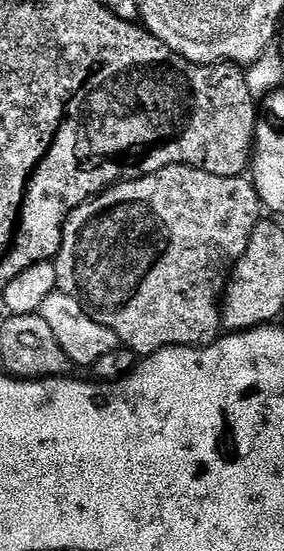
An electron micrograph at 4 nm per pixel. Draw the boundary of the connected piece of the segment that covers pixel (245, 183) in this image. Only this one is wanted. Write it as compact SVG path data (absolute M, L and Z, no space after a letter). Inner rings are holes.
M170 166L169 168L161 168L161 172L153 172L144 178L129 180L128 182L118 182L116 186L110 186L108 190L98 194L96 198L90 198L85 204L81 204L73 211L73 213L71 213L69 222L72 227L79 223L79 217L83 218L83 222L87 222L87 228L91 228L91 230L95 228L93 222L97 222L97 234L95 234L95 240L105 240L105 248L109 246L109 250L105 250L105 256L101 256L101 260L103 260L105 264L95 266L95 258L91 258L91 264L93 264L91 272L93 272L93 274L91 274L91 272L89 272L89 274L85 272L85 276L89 278L87 284L73 284L73 286L82 286L82 289L77 293L77 297L80 302L84 302L87 298L93 298L93 302L95 302L95 298L99 298L97 304L103 306L103 304L107 304L107 300L109 300L109 298L101 300L103 294L109 294L109 296L111 296L111 294L117 294L117 296L111 296L113 302L109 300L109 304L115 306L115 308L119 306L119 312L113 312L113 314L95 314L93 320L97 320L97 324L105 324L105 328L112 330L119 338L120 343L122 343L126 349L133 351L137 356L155 354L161 348L169 348L170 346L210 346L216 338L220 337L221 299L227 289L231 271L234 270L236 264L239 262L239 258L247 250L247 237L251 235L253 228L261 220L259 210L261 211L259 193L255 190L254 181L247 176L240 176L237 178L230 178L229 176L213 176L209 172L198 170L192 166ZM141 204L145 204L145 206L151 208L151 212L145 212L147 218L149 218L149 230L147 230L147 228L141 228L141 222L139 222L139 228L137 228L137 222L133 220L133 212L137 212L137 208L139 208L139 212L141 212ZM123 228L127 228L127 240L131 238L129 228L135 230L135 232L133 232L133 240L137 240L137 236L139 236L139 242L135 242L135 246L129 248L129 244L127 244L127 248L123 248L123 246L119 248L119 246L113 244L115 238L117 238L117 240L123 240L123 234L121 234ZM151 242L161 242L161 248L159 248L159 246L157 246L157 248L153 246L153 250L149 250L145 244L151 244Z

